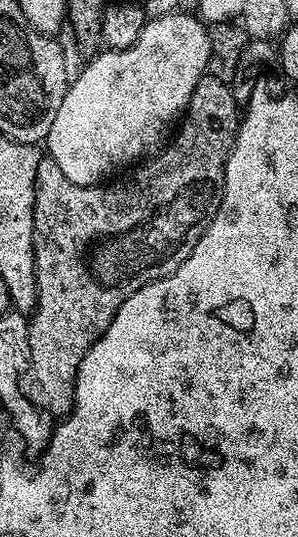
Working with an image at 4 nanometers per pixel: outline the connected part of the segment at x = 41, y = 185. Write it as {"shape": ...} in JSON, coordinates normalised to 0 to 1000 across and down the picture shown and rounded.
{"shape":[[[695,136],[658,166],[644,166],[584,268],[560,281],[534,279],[507,304],[480,302],[480,311],[440,333],[386,348],[285,348],[228,337],[181,296],[144,292],[134,300],[128,345],[114,352],[121,538],[138,577],[168,579],[168,654],[181,661],[221,661],[221,685],[168,698],[181,730],[161,758],[185,775],[218,775],[245,758],[248,704],[262,700],[275,663],[356,618],[362,605],[376,605],[376,590],[389,590],[403,568],[416,568],[450,542],[483,538],[483,531],[574,512],[631,471],[644,471],[658,449],[685,441],[745,380],[758,302],[799,251],[802,227],[805,194],[782,184],[775,156]]]}

